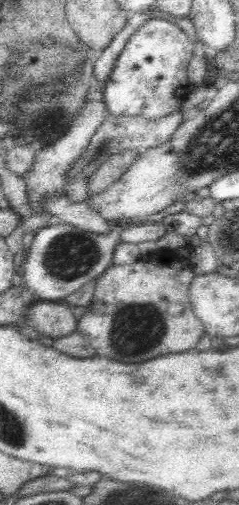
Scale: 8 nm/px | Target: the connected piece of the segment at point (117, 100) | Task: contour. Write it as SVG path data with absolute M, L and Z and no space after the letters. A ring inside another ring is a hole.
M149 18L140 24L128 36L122 52L116 56L116 64L108 80L104 82L102 99L106 112L150 120L172 114L190 91L187 68L194 49L195 44L180 26L166 19Z

